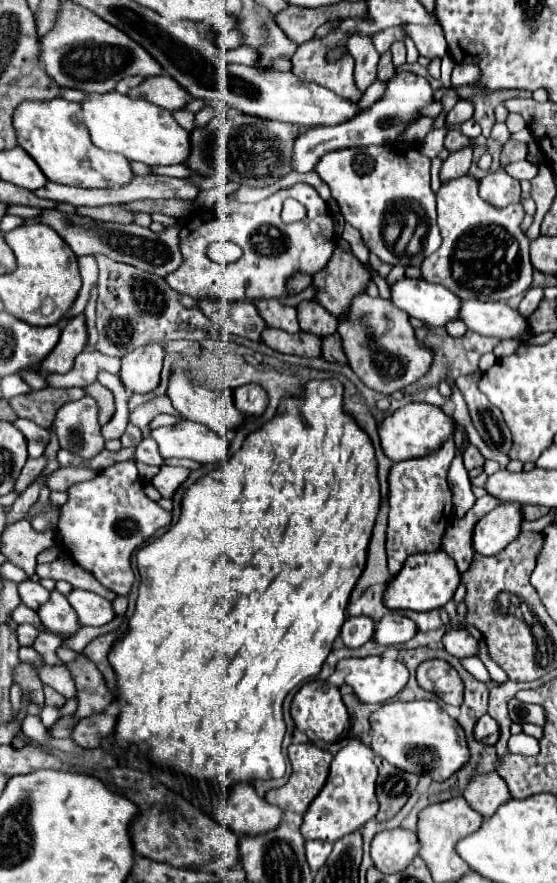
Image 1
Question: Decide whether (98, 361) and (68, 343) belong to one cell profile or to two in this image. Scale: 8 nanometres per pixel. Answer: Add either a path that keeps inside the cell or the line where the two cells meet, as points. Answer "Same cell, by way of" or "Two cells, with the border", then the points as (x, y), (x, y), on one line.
Two cells, with the border (45, 374), (66, 374), (73, 368), (75, 358), (81, 355), (81, 352), (84, 352), (87, 348)

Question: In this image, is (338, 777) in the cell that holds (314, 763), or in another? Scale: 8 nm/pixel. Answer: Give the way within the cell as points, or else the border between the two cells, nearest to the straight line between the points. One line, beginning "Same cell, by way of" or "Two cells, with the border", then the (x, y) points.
Two cells, with the border (302, 815), (305, 815), (311, 802), (325, 785), (334, 757)

